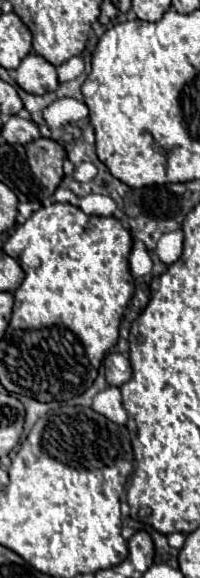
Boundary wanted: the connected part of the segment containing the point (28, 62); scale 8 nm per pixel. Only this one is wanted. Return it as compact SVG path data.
M30 53L22 59L20 67L16 69L16 83L26 93L34 93L34 95L44 95L44 93L56 91L56 87L58 87L56 69L46 59Z

